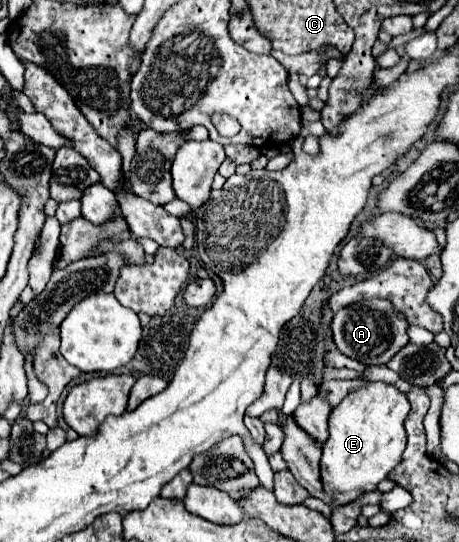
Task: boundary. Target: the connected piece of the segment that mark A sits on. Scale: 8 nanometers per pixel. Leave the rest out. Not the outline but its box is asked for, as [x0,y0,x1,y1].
[330,299,408,365]

